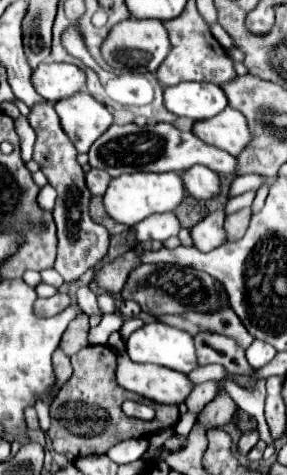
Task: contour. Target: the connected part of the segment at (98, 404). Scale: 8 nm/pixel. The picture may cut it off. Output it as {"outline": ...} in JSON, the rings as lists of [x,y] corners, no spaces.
{"outline":[[[85,346],[71,356],[73,376],[61,386],[59,394],[51,402],[51,428],[47,430],[53,448],[59,454],[71,452],[73,456],[105,454],[111,446],[129,438],[145,438],[157,430],[173,428],[179,420],[179,408],[159,404],[157,416],[153,422],[143,422],[127,418],[121,410],[121,404],[127,396],[127,390],[115,382],[115,352],[107,346]]]}

